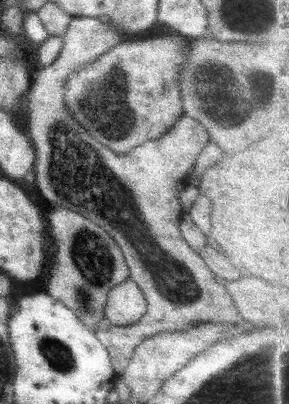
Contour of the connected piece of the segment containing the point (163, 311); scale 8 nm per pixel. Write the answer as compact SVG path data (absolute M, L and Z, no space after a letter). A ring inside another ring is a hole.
M74 16L68 24L68 28L62 36L62 50L48 66L38 66L34 70L34 82L31 83L28 98L28 126L29 134L34 144L36 154L36 176L39 193L52 207L63 208L78 212L88 220L94 220L94 224L103 228L116 241L121 248L125 263L129 268L129 278L140 286L144 298L147 300L147 311L144 316L134 324L127 327L108 326L95 331L98 340L109 352L111 365L115 373L120 377L128 364L128 360L134 354L136 348L145 338L159 332L187 331L194 323L226 323L235 329L234 333L248 330L258 330L268 321L266 315L258 312L251 315L240 314L235 307L232 297L221 285L221 281L214 276L204 262L204 259L183 239L179 223L184 214L180 206L180 192L188 185L189 174L195 167L196 158L202 152L204 144L208 142L208 134L204 126L198 120L192 120L184 114L176 121L176 124L166 133L164 138L154 142L144 142L140 146L132 148L132 152L118 156L110 148L102 146L98 140L88 136L84 128L74 120L71 112L65 105L65 82L71 72L79 66L85 66L95 62L101 54L108 52L117 44L127 40L127 36L121 33L110 23L102 23L99 18L90 16ZM112 209L116 210L124 219L112 220Z

